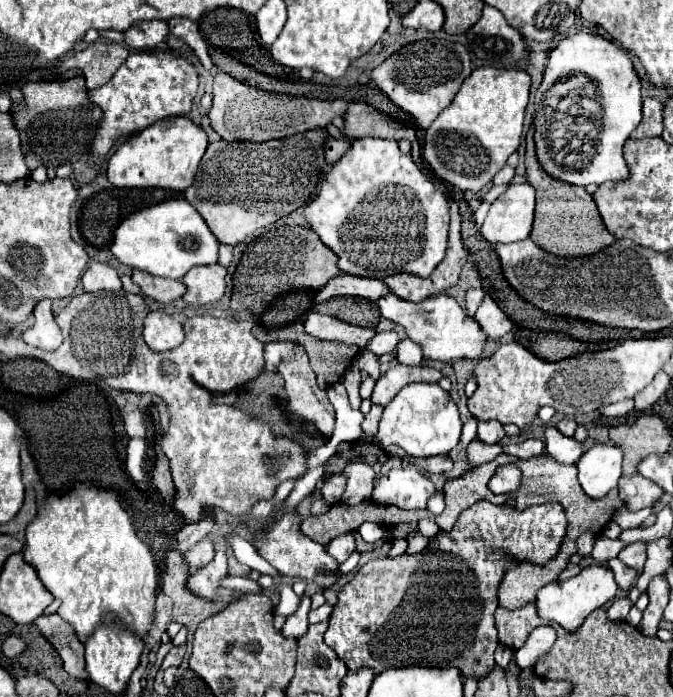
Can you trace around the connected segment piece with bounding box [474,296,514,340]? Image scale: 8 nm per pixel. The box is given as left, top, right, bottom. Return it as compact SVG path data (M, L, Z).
M486 296L478 308L478 312L474 314L474 320L478 322L478 326L482 328L482 332L486 334L486 338L490 340L500 340L502 336L506 336L512 330L512 322L508 320L508 316L492 302L490 296Z

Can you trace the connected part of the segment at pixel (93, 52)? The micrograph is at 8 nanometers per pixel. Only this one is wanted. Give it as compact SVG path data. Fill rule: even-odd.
M94 42L82 52L76 52L72 58L68 58L62 66L60 72L68 68L80 68L86 76L86 86L88 90L94 90L102 84L106 84L118 66L128 58L130 50L122 44L116 42Z

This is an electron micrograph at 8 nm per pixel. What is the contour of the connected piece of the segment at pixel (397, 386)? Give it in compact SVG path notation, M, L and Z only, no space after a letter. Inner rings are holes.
M396 364L392 368L388 368L380 380L376 382L374 386L374 392L372 392L372 402L374 404L382 404L386 406L388 402L394 400L394 396L410 382L438 382L442 378L441 372L438 372L436 368L432 366L424 366L424 364L418 364L418 366L406 366L406 364Z

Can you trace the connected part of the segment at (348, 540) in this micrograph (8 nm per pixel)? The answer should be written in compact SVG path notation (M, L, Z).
M356 532L342 534L342 536L334 538L328 544L328 550L330 550L332 558L336 558L338 562L346 562L346 558L356 550Z

